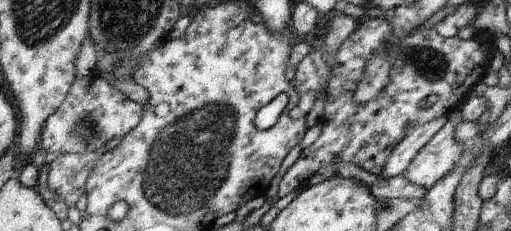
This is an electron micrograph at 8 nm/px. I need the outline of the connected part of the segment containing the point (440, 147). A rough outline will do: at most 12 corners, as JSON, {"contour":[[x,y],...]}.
{"contour":[[449,121],[405,177],[432,190],[451,173],[464,147]]}

